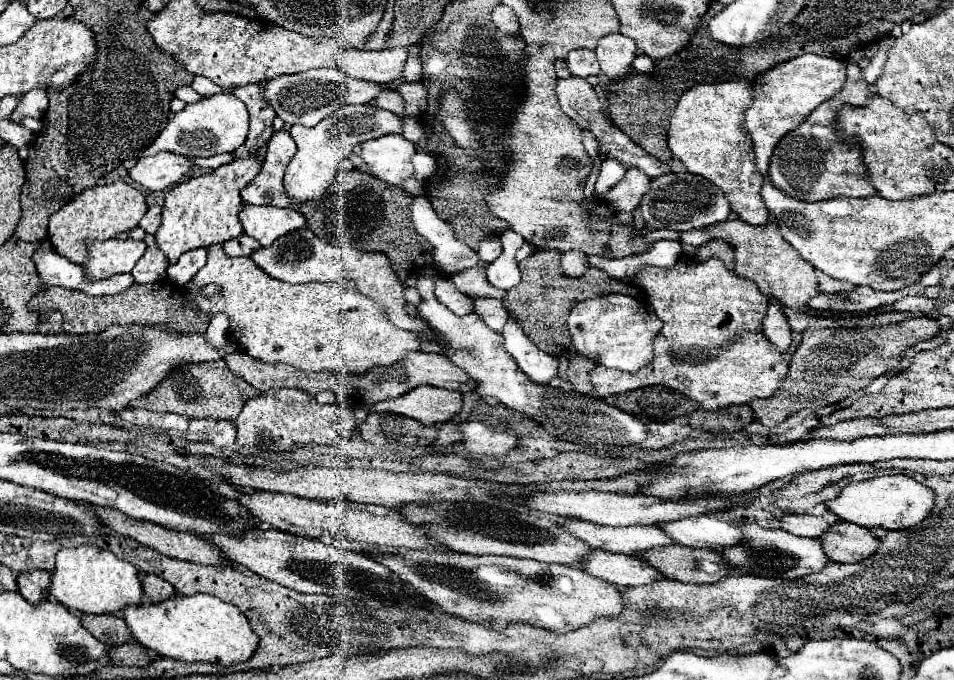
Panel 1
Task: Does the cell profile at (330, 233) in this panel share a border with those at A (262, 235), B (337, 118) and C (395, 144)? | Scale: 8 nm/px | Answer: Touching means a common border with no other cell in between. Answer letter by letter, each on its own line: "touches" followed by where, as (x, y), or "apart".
A: touches (303, 216)
B: touches (323, 194)
C: touches (384, 180)

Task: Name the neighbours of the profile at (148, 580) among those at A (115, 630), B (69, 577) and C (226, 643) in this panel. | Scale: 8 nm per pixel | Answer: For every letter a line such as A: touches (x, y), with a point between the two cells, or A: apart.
A: apart
B: touches (141, 587)
C: touches (160, 601)

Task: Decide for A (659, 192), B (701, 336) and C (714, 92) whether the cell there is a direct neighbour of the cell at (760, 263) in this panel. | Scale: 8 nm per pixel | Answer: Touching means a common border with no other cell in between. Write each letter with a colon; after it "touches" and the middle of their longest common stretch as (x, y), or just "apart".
A: touches (704, 227)
B: touches (754, 282)
C: touches (753, 224)

